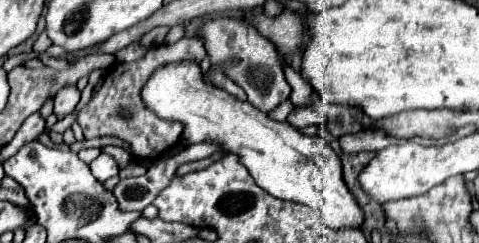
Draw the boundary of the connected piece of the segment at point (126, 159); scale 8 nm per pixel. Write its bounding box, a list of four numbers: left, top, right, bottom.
[103,145,133,169]

